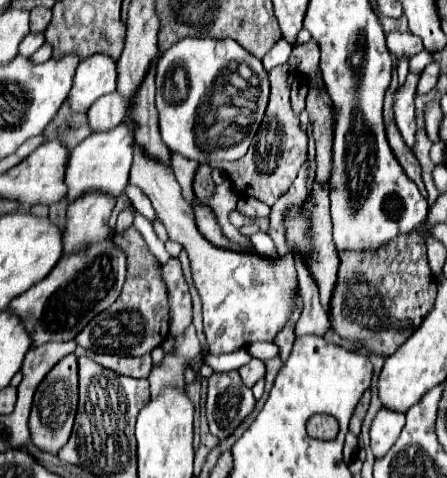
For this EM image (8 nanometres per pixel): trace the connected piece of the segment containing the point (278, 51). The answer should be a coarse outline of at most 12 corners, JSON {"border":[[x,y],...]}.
{"border":[[284,38],[262,58],[266,70],[286,64],[292,46]]}

